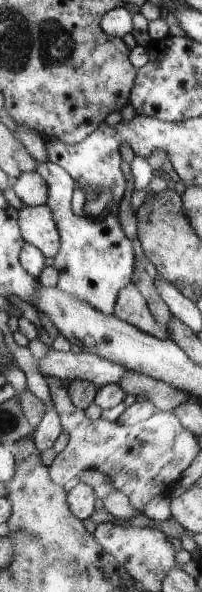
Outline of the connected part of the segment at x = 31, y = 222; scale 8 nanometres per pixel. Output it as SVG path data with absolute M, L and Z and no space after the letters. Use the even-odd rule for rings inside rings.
M49 205L24 206L18 211L21 235L46 258L54 258L61 250L60 233Z

